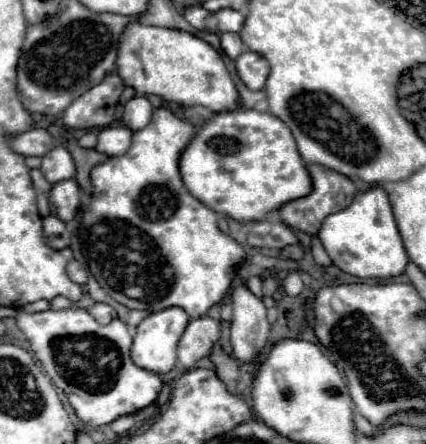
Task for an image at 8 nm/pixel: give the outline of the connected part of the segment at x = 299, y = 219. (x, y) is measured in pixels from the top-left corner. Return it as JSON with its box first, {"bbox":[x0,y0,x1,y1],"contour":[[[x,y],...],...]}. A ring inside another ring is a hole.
{"bbox":[277,164,357,236],"contour":[[[305,164],[305,166],[307,166],[307,172],[311,176],[311,194],[307,194],[305,198],[297,198],[297,200],[283,204],[277,210],[277,214],[281,216],[283,224],[313,236],[319,232],[319,226],[323,224],[323,218],[327,218],[327,214],[335,214],[339,210],[345,210],[351,204],[351,198],[357,194],[357,188],[347,176],[343,176],[335,170],[329,170],[329,168],[319,166],[319,164]]]}

